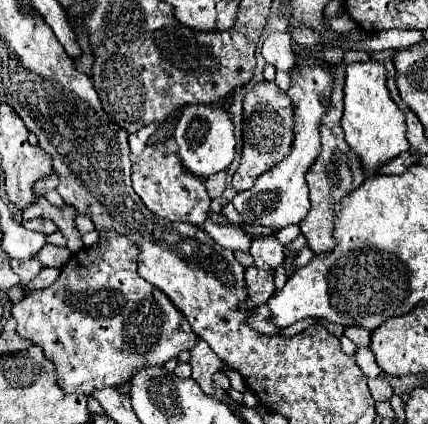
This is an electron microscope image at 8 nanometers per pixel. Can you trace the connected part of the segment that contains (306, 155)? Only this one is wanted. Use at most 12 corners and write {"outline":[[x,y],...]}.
{"outline":[[328,66],[290,70],[290,156],[232,200],[244,224],[282,230],[308,214]]}

